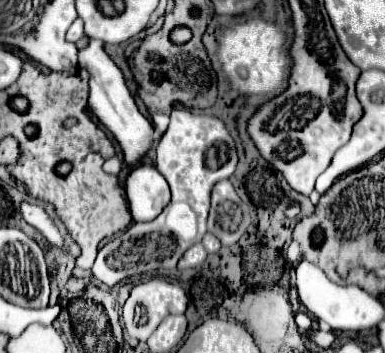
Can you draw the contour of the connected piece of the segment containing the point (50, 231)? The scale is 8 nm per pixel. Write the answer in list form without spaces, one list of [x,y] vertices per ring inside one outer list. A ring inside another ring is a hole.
[[[21,201],[19,203],[19,211],[21,211],[21,217],[33,225],[51,246],[56,246],[64,250],[64,241],[59,233],[59,229],[55,227],[53,219],[47,215],[47,211],[41,207],[41,205],[35,205],[35,203],[27,203],[27,201]]]

